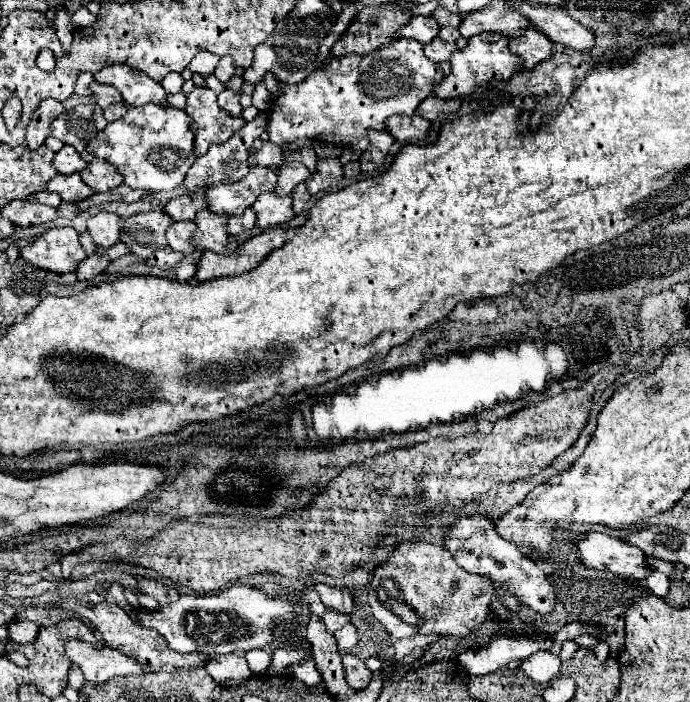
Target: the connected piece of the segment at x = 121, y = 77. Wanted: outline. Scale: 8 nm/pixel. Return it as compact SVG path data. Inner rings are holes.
M105 67L99 75L95 75L95 81L117 87L125 103L131 107L147 103L167 107L167 93L161 83L147 79L147 75L139 75L139 71L131 71L129 67Z

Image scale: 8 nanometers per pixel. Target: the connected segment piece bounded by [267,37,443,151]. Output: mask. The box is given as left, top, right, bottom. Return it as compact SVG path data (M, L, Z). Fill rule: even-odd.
M403 37L363 57L345 55L333 59L331 65L317 69L297 85L279 83L281 93L273 99L267 127L269 141L285 145L291 139L307 137L365 151L369 149L369 129L383 131L387 127L385 119L391 115L413 115L417 105L433 95L433 87L441 79L443 71L425 57L423 45Z

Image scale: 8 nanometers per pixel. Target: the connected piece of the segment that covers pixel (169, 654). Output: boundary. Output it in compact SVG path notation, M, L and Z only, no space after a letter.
M67 599L67 601L61 601L57 607L61 607L63 611L73 611L81 617L85 617L87 621L91 621L93 629L99 631L107 643L107 647L111 649L117 649L121 651L123 655L127 657L133 657L137 659L141 665L147 665L147 667L153 667L153 669L191 669L191 667L199 667L206 662L209 657L202 653L189 653L189 655L183 655L183 653L177 653L177 651L171 651L167 647L167 641L163 639L163 635L159 635L155 629L149 629L149 627L143 627L139 623L133 623L129 619L129 615L119 607L115 605L113 599L109 601L103 601L99 605L91 605L91 603L83 603L83 601L77 601L75 599Z

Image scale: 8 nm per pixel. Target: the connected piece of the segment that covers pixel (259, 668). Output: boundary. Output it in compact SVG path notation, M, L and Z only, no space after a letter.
M254 649L245 653L245 659L249 669L253 671L253 675L263 675L267 671L267 667L271 665L271 655L265 653L263 649Z

